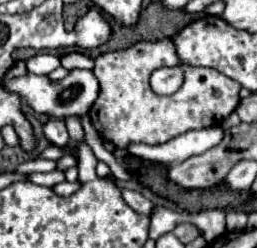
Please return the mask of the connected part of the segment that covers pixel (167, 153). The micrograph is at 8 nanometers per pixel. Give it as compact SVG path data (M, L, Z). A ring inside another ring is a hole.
M211 126L203 130L191 130L177 138L173 138L167 144L159 146L147 146L147 144L131 144L127 148L129 154L139 156L143 160L151 162L163 162L163 164L179 164L191 156L203 154L217 146L223 140L221 126Z

